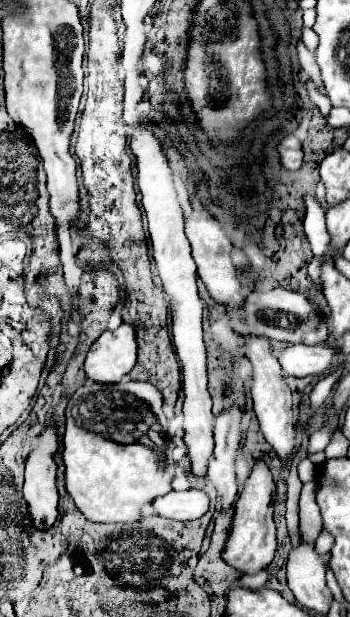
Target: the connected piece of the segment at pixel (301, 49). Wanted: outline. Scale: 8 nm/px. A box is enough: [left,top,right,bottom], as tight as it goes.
[296,39,326,95]

